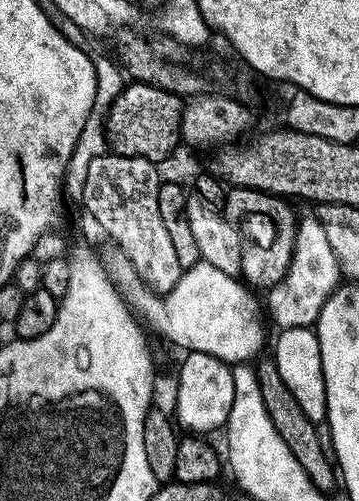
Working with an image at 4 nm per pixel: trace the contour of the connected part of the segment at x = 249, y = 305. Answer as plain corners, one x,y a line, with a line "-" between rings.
111,246
109,250
101,252
102,270
114,284
126,306
147,328
150,326
168,342
183,347
183,352
208,353
231,365
249,364
259,354
257,351
266,339
262,332
264,311
260,306
260,299
254,296
257,294
245,282
216,269
216,265
200,261
185,268
180,281
176,281
170,292
162,294
147,287
140,273
132,269
132,261
128,261
120,248

